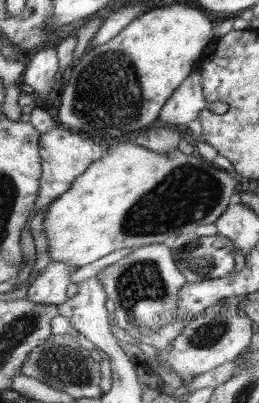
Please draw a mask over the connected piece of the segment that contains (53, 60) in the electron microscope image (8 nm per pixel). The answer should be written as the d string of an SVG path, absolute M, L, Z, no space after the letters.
M55 45L38 49L30 58L21 79L34 88L33 96L38 105L41 104L40 100L47 98L50 92L57 88L56 77L60 68Z

